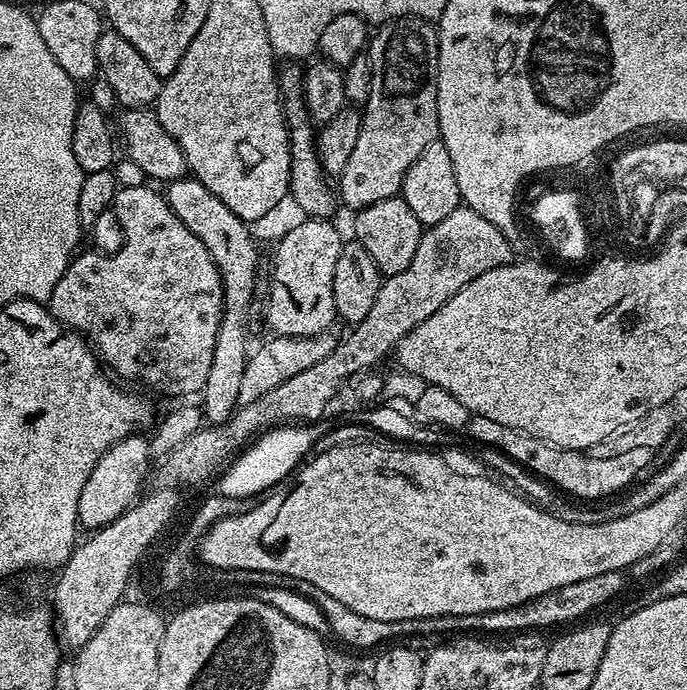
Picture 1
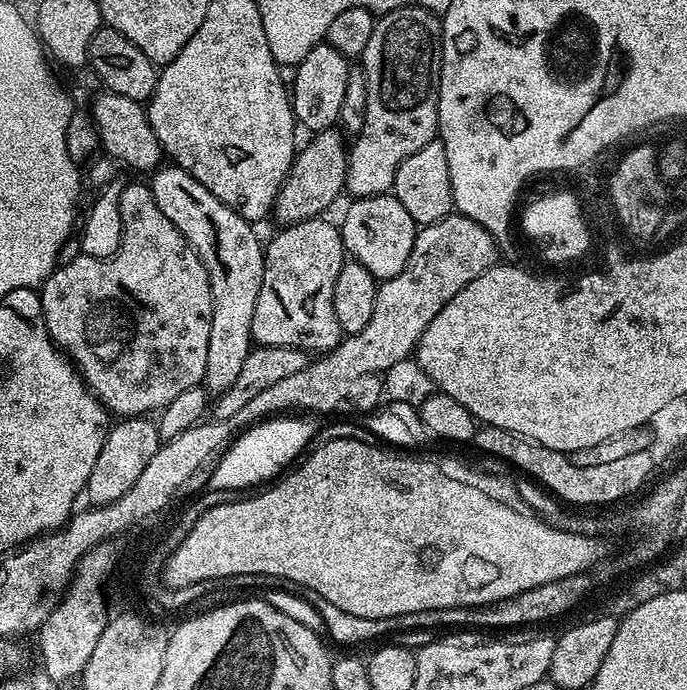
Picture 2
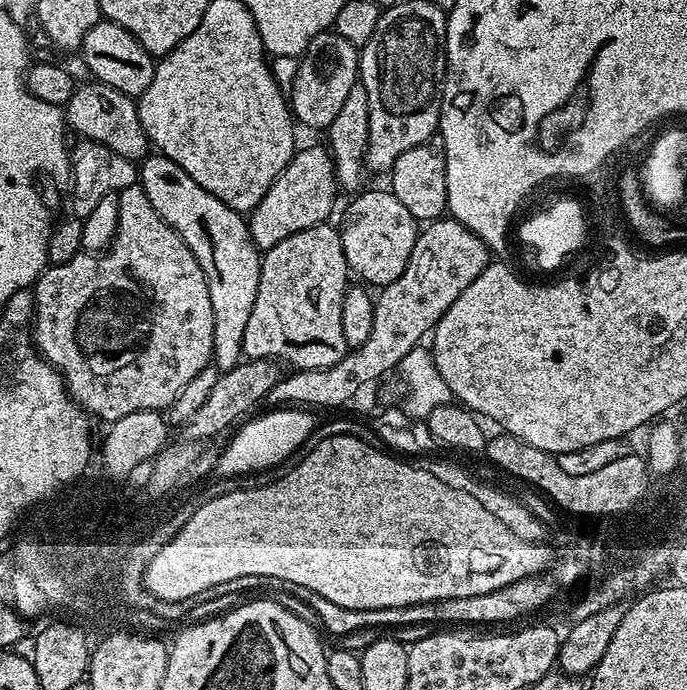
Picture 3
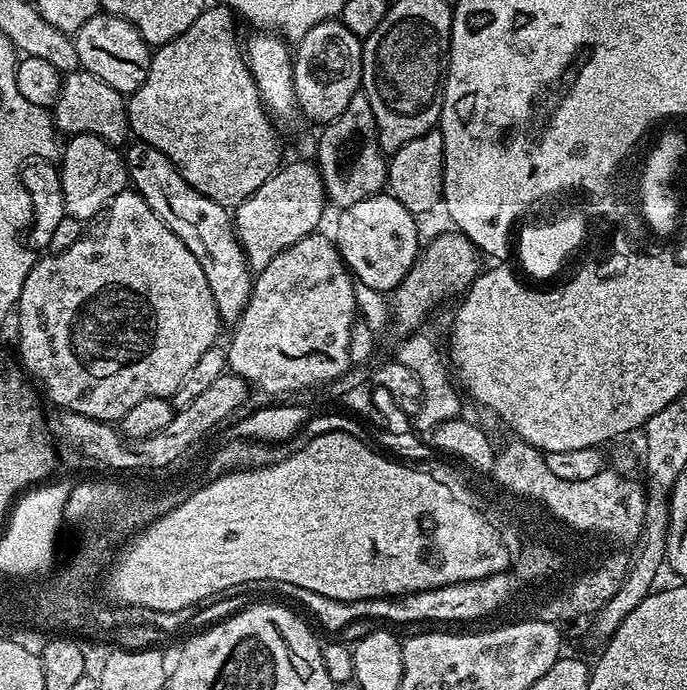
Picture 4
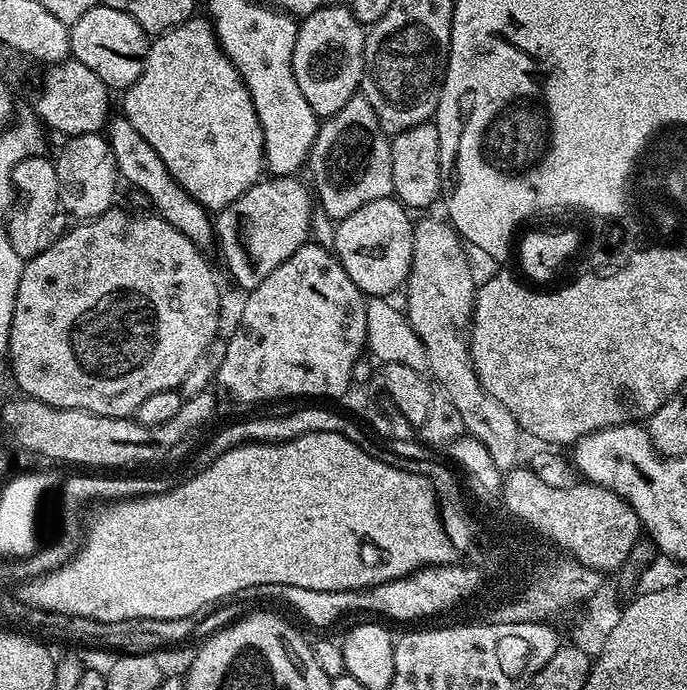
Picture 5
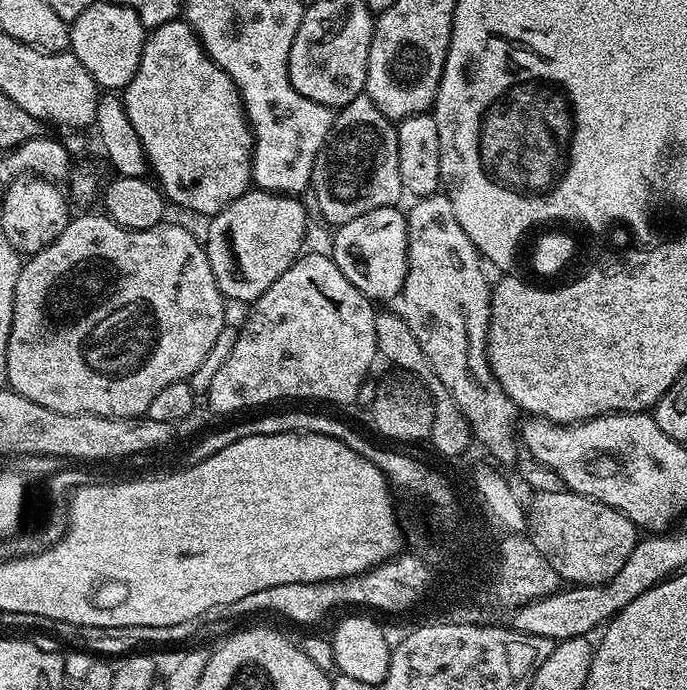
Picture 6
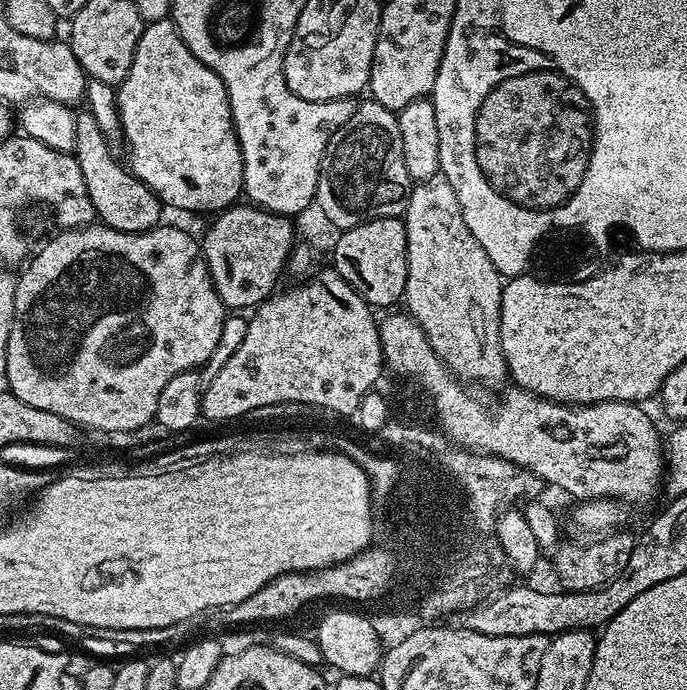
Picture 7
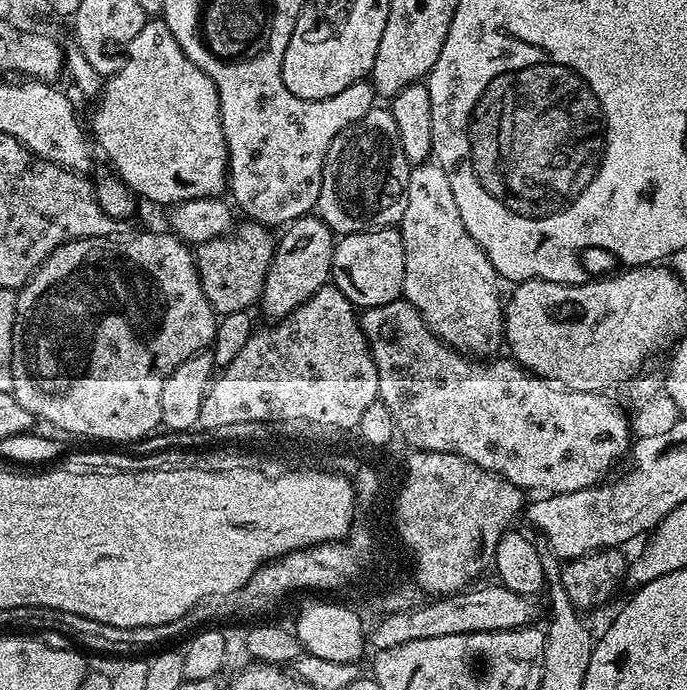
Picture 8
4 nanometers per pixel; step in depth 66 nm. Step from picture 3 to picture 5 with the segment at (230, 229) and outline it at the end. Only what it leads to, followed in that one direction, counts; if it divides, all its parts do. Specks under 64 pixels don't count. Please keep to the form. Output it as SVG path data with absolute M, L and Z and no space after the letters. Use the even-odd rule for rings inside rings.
M113 115L106 125L106 137L117 162L119 179L125 185L133 184L138 191L145 192L149 202L156 207L153 208L155 215L161 216L166 222L170 222L170 226L186 234L186 238L190 238L190 242L194 242L197 248L208 250L208 247L213 247L214 220L209 209L190 198L190 194L186 194L186 190L182 190L180 184L174 182L170 172L166 170L166 164L162 162L162 158L158 158L158 150L154 150L154 146L150 146L150 142L146 142L146 138L138 134L138 130L134 130L127 116Z

